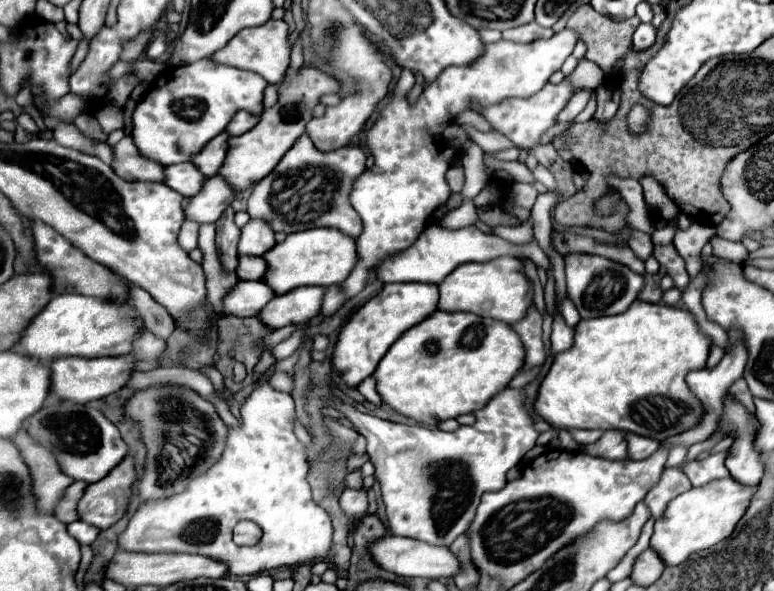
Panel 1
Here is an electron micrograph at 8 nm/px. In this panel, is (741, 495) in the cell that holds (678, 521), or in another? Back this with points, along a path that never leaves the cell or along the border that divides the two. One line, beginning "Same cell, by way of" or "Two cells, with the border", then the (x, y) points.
Same cell, by way of (709, 507)

